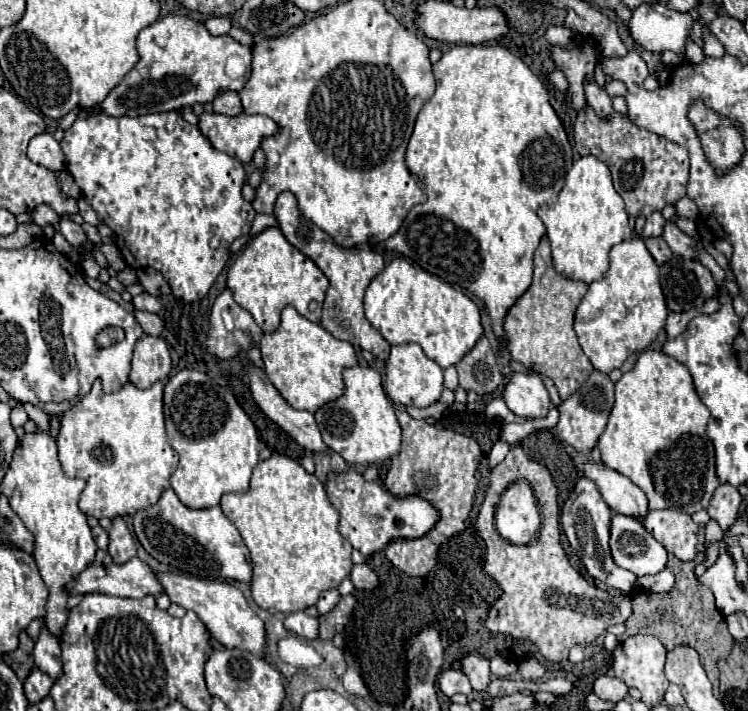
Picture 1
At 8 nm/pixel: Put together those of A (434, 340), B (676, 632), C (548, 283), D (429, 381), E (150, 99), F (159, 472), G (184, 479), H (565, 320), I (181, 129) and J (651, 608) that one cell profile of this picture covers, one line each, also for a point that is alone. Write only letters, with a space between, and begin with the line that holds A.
A
B J
C H
D
E
F
G
I

